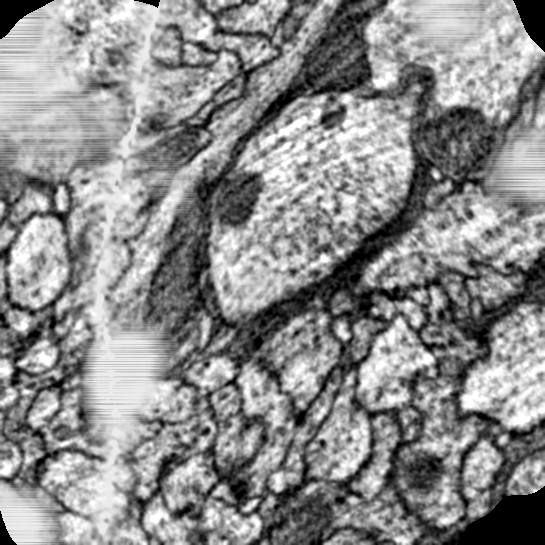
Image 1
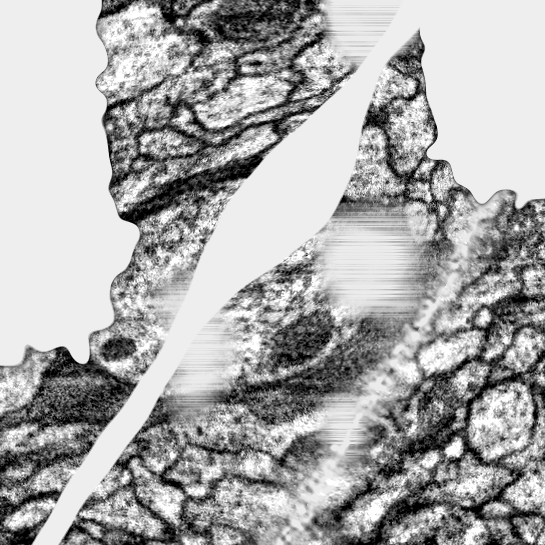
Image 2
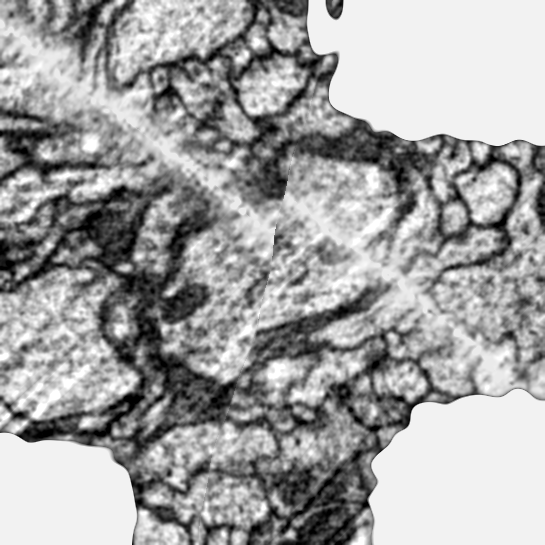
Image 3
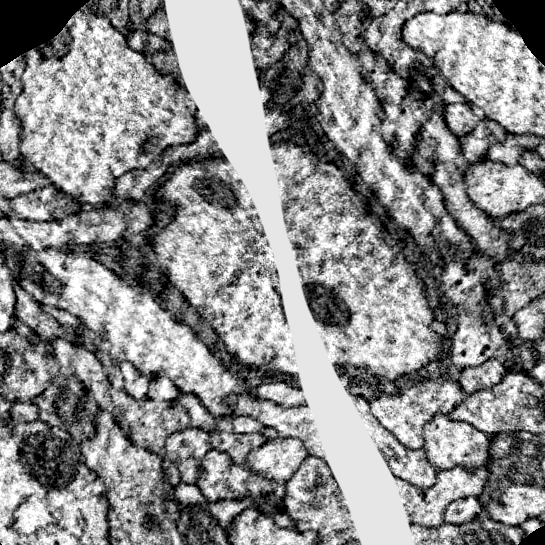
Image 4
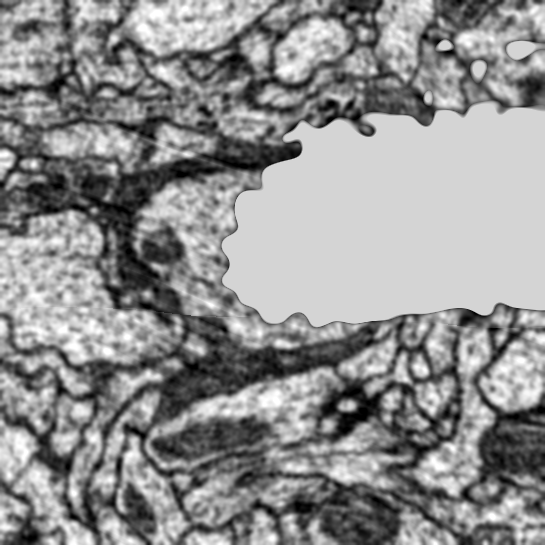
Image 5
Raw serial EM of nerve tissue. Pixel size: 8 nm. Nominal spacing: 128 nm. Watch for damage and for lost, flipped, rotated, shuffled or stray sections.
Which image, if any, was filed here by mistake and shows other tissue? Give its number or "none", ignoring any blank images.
none

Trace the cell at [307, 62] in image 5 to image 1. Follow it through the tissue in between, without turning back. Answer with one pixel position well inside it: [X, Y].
[383, 377]

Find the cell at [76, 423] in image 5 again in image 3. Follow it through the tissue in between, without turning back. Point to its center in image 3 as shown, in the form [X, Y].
[92, 423]

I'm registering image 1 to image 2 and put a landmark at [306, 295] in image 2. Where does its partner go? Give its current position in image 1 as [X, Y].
[269, 237]

